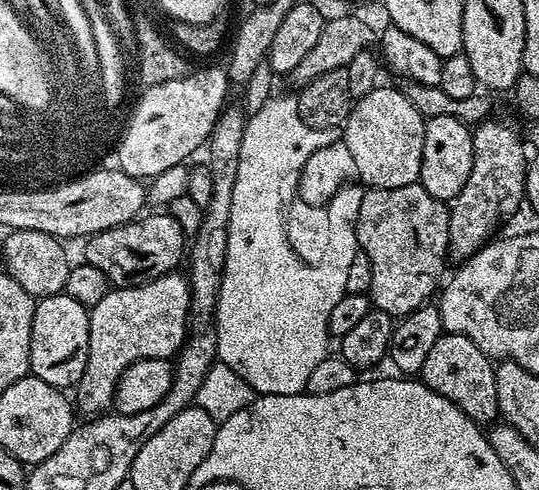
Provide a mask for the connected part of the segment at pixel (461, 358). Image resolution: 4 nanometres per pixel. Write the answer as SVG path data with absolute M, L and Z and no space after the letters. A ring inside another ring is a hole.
M444 332L437 344L429 348L429 356L425 356L421 371L421 381L433 392L445 396L445 400L453 400L453 404L457 404L457 408L464 410L475 422L491 424L500 417L492 359L463 334Z

